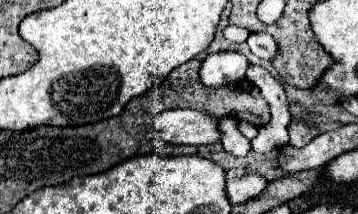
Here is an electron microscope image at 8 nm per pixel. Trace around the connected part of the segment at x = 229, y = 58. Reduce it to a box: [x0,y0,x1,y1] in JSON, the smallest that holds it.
[199,51,249,87]

